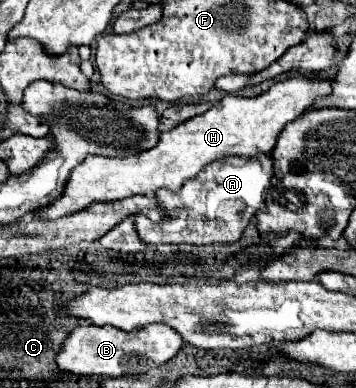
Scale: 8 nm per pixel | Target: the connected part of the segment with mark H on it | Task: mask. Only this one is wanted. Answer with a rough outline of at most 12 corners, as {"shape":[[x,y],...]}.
{"shape":[[294,74],[260,96],[226,94],[128,158],[88,156],[62,218],[92,202],[176,192],[206,164],[270,154],[280,130],[328,96]]}

